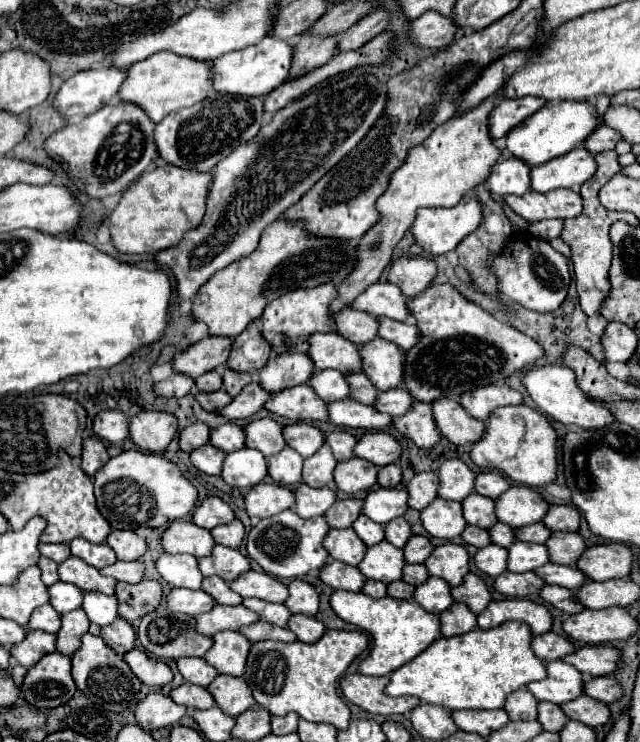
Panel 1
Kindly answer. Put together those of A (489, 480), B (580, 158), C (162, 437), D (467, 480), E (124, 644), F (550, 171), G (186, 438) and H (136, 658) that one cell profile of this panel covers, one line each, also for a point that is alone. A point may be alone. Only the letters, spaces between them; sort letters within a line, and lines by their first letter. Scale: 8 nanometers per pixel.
A
B F
C
D
E
G
H

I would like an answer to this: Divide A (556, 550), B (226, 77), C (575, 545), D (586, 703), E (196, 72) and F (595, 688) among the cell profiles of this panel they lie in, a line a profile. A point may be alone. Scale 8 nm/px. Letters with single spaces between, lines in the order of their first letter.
A C
B
D
E
F

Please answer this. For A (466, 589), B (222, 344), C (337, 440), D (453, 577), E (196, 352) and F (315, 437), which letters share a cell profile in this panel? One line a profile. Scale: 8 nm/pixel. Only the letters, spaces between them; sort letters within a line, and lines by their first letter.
A
B E
C
D
F

